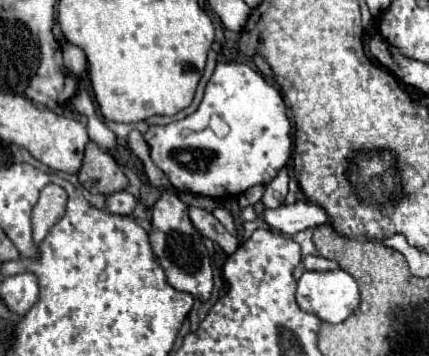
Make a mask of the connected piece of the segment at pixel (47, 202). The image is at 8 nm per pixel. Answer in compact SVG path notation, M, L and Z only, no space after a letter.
M49 184L43 188L37 206L33 208L33 240L35 244L47 236L49 228L63 216L67 204L67 194L63 188Z

